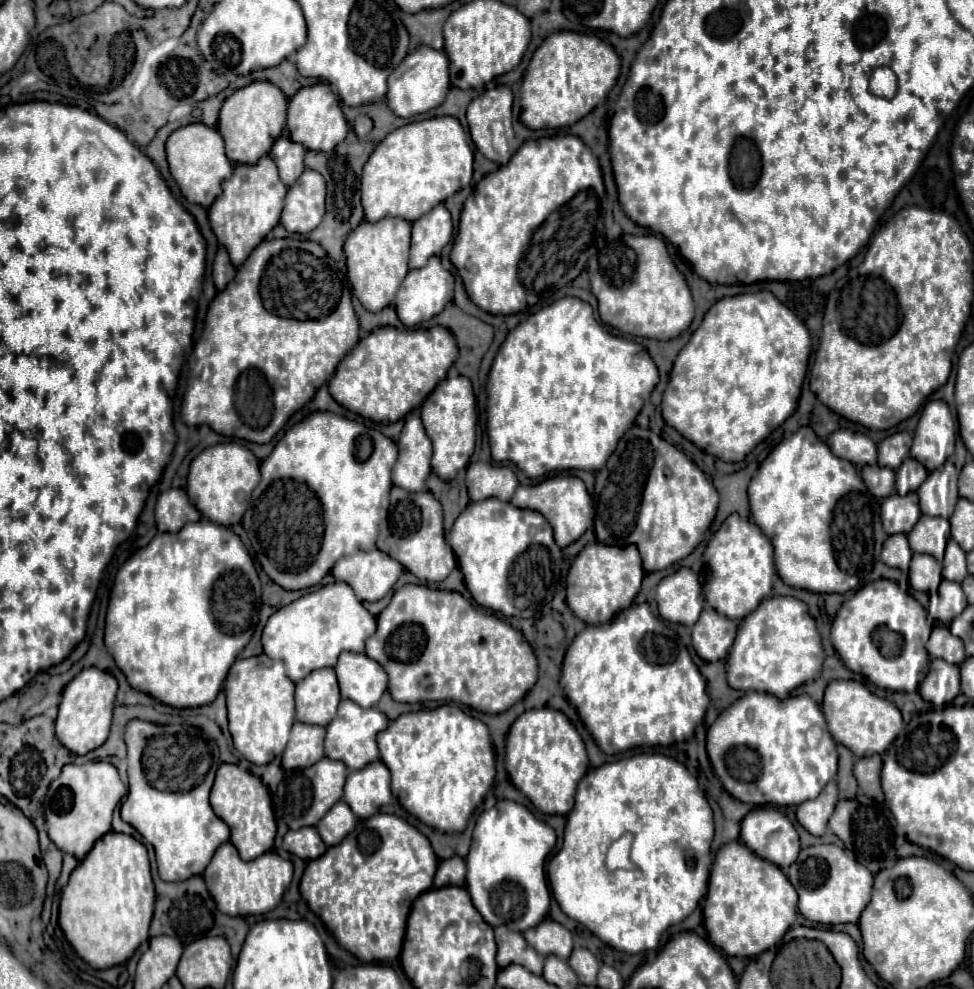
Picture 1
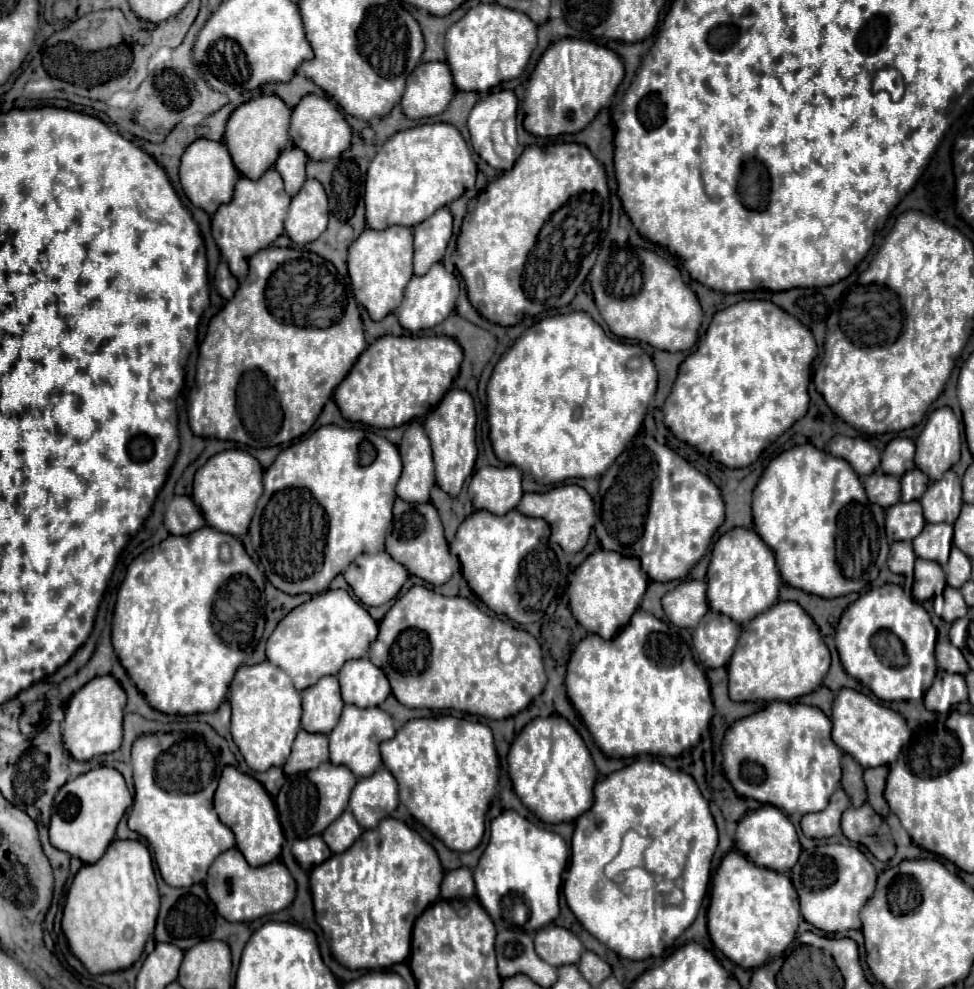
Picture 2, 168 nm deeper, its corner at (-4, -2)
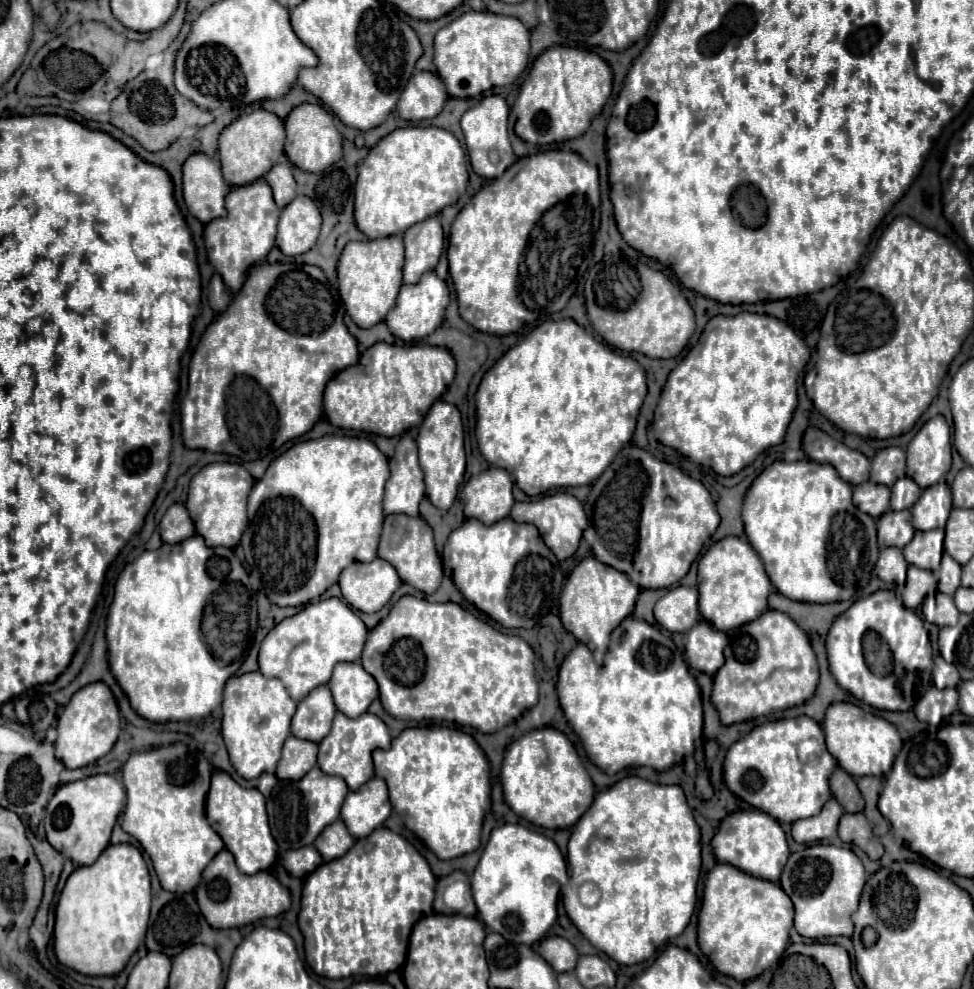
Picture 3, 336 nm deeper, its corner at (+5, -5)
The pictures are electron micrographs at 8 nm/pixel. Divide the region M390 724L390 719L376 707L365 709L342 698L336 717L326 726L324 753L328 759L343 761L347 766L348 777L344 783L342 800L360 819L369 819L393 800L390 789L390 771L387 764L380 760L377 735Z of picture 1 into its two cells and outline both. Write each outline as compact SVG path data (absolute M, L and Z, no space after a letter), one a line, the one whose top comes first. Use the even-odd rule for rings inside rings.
M342 698L339 702L336 717L326 726L324 753L328 759L343 761L348 771L366 767L367 764L380 760L377 735L390 724L390 719L376 707L365 709L351 701Z
M382 760L349 771L342 800L360 819L369 819L393 800L390 771Z

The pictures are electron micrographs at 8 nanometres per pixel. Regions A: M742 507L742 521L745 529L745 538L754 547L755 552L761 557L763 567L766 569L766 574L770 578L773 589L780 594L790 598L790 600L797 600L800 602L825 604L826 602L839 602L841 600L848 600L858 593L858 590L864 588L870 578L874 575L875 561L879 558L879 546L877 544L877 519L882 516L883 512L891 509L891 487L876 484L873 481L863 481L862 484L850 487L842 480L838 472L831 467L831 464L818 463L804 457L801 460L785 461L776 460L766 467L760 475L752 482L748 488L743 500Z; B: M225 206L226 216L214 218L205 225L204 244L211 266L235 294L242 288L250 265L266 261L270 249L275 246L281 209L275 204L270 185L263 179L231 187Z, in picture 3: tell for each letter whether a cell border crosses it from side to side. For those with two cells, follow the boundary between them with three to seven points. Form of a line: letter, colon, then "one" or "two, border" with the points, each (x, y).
A: two, border (853, 487), (852, 502), (860, 511), (872, 515), (876, 519)
B: one

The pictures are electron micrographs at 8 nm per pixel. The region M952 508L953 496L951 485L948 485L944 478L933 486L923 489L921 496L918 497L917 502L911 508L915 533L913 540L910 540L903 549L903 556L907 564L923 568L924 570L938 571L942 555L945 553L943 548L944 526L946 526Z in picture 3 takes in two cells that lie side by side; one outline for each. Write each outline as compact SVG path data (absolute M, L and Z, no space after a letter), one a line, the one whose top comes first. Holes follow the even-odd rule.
M943 478L933 486L923 489L912 506L913 528L915 531L943 530L952 508L951 485Z
M944 529L915 531L913 540L903 549L907 564L924 570L938 571L945 553L944 536Z

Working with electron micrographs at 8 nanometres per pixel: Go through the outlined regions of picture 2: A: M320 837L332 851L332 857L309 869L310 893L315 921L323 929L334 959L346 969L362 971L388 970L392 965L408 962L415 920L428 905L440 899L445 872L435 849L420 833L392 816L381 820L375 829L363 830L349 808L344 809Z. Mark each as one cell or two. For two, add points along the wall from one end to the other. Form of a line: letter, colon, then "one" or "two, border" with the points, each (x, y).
A: two, border (364, 830), (345, 851), (332, 854)

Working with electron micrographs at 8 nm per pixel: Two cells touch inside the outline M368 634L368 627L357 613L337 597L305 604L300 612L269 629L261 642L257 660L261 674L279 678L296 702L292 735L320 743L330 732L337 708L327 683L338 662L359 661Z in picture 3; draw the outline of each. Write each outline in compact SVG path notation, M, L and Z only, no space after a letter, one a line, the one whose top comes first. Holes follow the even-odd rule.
M319 599L317 603L305 604L300 612L269 629L257 658L260 672L279 678L297 707L311 690L327 685L338 662L359 661L368 634L368 627L343 599Z
M318 685L298 702L291 722L291 734L301 740L320 743L330 732L336 712L330 688Z

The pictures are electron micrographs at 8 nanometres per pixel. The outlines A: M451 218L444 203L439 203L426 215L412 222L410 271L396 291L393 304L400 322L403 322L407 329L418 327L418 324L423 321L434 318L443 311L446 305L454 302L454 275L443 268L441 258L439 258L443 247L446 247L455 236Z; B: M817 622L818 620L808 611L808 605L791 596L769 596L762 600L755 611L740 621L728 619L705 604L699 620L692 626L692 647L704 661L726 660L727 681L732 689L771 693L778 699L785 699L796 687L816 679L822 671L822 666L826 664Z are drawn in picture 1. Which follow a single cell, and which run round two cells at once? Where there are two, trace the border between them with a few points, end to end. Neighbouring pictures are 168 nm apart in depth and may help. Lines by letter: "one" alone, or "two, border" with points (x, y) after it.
A: two, border (438, 256), (434, 255), (422, 266), (410, 269)
B: two, border (739, 621), (736, 635), (725, 657), (726, 659)

